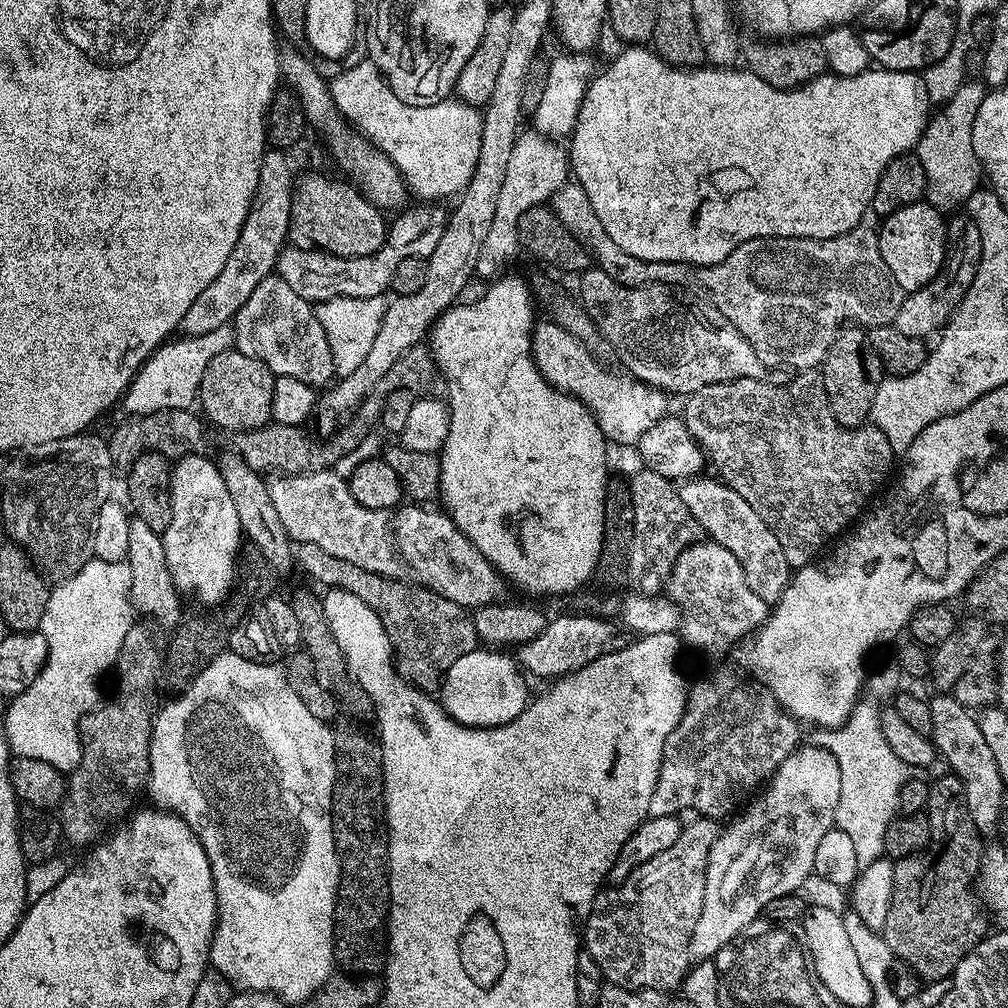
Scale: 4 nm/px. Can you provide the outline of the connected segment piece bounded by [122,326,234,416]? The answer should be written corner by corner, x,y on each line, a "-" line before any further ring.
228,326
210,330
208,334
181,335
179,339
161,344
152,357
140,365
122,397
122,408
124,404
128,416
154,414
158,410
191,409
197,403
206,366
210,366
218,354
229,351
234,344
232,330

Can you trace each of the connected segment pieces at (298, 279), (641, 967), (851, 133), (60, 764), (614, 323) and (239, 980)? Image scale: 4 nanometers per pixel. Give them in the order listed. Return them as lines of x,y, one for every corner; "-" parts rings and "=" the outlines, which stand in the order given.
420,206
424,208
412,208
401,211
400,216
395,221
391,221
388,229
388,237
384,244
374,254
366,254
357,260
342,258
341,256
329,256
327,252
317,252
315,248
293,248
285,247
280,256
276,259
275,271
284,279
286,286
290,286
301,298
306,298
310,302
323,302
330,298
339,296
349,296
350,298
374,298
384,296
392,287
394,270
405,258
422,258
427,260
430,254
434,254
438,241
442,239
444,229
448,226
449,213
443,212
440,208
428,208
432,206
=
697,815
692,818
689,824
685,823
678,834
678,842
670,846
670,850
662,850
654,858
650,858
642,866
638,866
627,876
626,879
613,883
612,888
605,887
596,893
596,901
590,910
588,919
582,925
582,948
583,951
590,953
594,962
598,962
600,975
609,985
618,988
659,988
669,990
668,988
679,989
684,982
684,974
690,967
689,952
692,947
692,935
694,934
694,925
698,923
698,914
702,914
702,902
705,897
706,886
704,885
704,876
707,874
708,855
714,842
719,838
721,825
713,817
=
628,46
623,49
625,52
620,52
608,64
608,69
604,73
593,75
588,81
588,89
582,98
582,106
578,110
578,118
576,124
572,127
570,143
572,149
567,149
567,157
570,161
570,172
574,177
575,183
582,186
582,190
586,190
586,198
590,198
590,206
594,206
594,210
598,214
598,218
602,218
602,226
606,230
606,234
610,234
610,238
614,238
614,242
618,242
618,246
622,246
622,250
634,252
638,258
649,260
650,262
682,262
683,264
717,264
722,262
736,249
742,242
753,240
754,238
762,238
763,236
793,236
794,238
814,238
815,240
825,240
826,238
834,238
846,234
850,230
861,227
864,216
864,211
867,213
872,206
874,198
874,190
878,190
878,178
882,178
882,170
886,170
886,166
894,158
898,158
904,152
911,152
916,145
920,143
924,127
927,126
930,119
930,105
928,103
928,95
926,94
926,86
924,85
923,75
914,72
892,72
888,68
879,66
873,67
867,72
858,74
857,76
838,76
835,74
825,74
814,78
810,82
806,82
802,86
791,90
783,88
775,88
770,86
770,82
762,82
762,78
758,78
755,74
745,70
743,67
737,66
734,68
717,68
715,66
697,66
694,68
673,68
672,65
665,62
662,57
656,55
655,51
648,46
=
95,558
88,560
79,570
63,577
60,584
48,593
46,610
38,631
48,643
48,657
42,670
30,682
25,692
19,692
7,701
2,731
8,739
8,747
13,757
38,758
38,762
50,762
65,774
80,765
80,719
92,712
101,703
100,690
96,681
104,671
111,669
122,650
122,638
134,623
134,609
130,598
130,578
132,571
124,560
106,562
=
595,266
585,268
579,273
578,280
580,280
579,303
596,323
597,330
603,336
603,343
616,351
617,358
629,368
625,369
641,383
650,384
668,394
673,394
672,392
687,394
697,392
702,386
727,380
761,379
762,362
754,346
750,346
750,342
742,338
740,331
716,308
705,303
699,295
689,295
689,300
684,294
676,297
677,293
671,284
647,284
633,288
622,286
622,282
614,282
610,274
=
230,650
221,651
219,656
215,656
206,667
199,672
194,679
183,689
184,692
177,700
172,700
168,705
161,707
154,717
152,725
152,737
150,738
150,746
148,747
148,782
147,791
152,791
152,796
157,805
161,809
169,812
175,812
176,815
182,817
190,826
190,830
194,830
194,834
202,842
202,846
206,850
206,858
210,862
210,870
214,878
214,890
216,891
216,929
212,935
212,946
210,949
210,964
219,975
228,981
229,985
235,986
237,989
246,992
264,992
270,996
275,996
277,1000
285,1005
296,1004
303,1005
305,1000
319,992
321,988
328,982
334,972
334,945
332,942
332,921
336,914
336,891
340,885
340,860
336,857
336,843
334,842
334,834
332,833
332,791
334,790
334,742
337,737
334,735
333,729
329,727
325,721
319,720
314,714
310,714
310,710
306,710
302,698
298,698
298,694
294,694
294,690
290,686
288,677
283,667
279,668
276,662
261,662
258,660
247,660
238,654
234,654

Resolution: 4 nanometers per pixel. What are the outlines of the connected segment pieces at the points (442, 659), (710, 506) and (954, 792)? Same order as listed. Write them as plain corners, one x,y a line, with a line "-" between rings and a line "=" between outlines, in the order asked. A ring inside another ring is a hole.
299,545
295,549
294,560
299,567
300,564
304,567
306,575
324,584
325,589
341,588
350,594
358,594
358,598
362,598
362,602
366,602
370,610
378,614
392,643
397,674
416,688
435,689
443,680
446,670
450,670
450,666
454,666
462,654
478,647
471,615
450,602
450,598
442,598
442,594
423,586
411,588
403,584
400,578
379,576
370,570
362,570
362,566
354,566
354,562
326,554
322,546
=
708,474
683,481
678,491
682,503
686,505
686,510
690,510
701,533
730,550
730,554
738,558
738,566
742,566
742,574
746,574
750,590
754,590
762,602
775,606
790,582
790,569
778,538
774,538
774,530
762,522
758,510
754,510
754,506
750,506
750,502
746,502
746,498
742,498
742,494
738,494
730,485
719,478
711,480
=
947,775
929,787
927,811
945,812
948,817
931,821
932,835
936,839
925,851
893,863
894,890
882,933
893,957
904,961
924,982
947,981
958,962
962,962
962,958
990,932
989,917
974,887
982,867
982,852
980,856
980,848
972,840
952,840
956,831
966,824
963,815
952,817
956,803
961,803
964,788
956,775
-
939,836
944,840
939,840

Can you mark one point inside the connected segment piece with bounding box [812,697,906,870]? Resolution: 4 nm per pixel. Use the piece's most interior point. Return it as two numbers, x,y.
871,773

